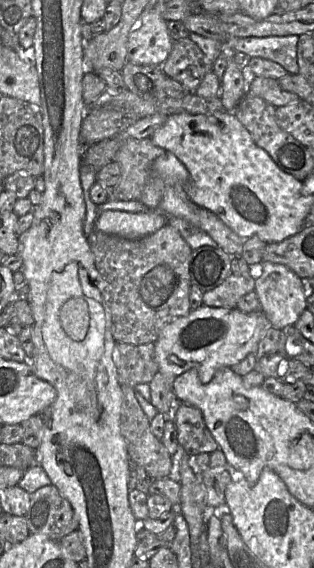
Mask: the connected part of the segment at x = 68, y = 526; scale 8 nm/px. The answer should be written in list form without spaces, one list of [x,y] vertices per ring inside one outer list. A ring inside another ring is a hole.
[[[54,485],[42,487],[30,495],[26,514],[30,534],[59,540],[78,530],[79,523],[69,501]]]

